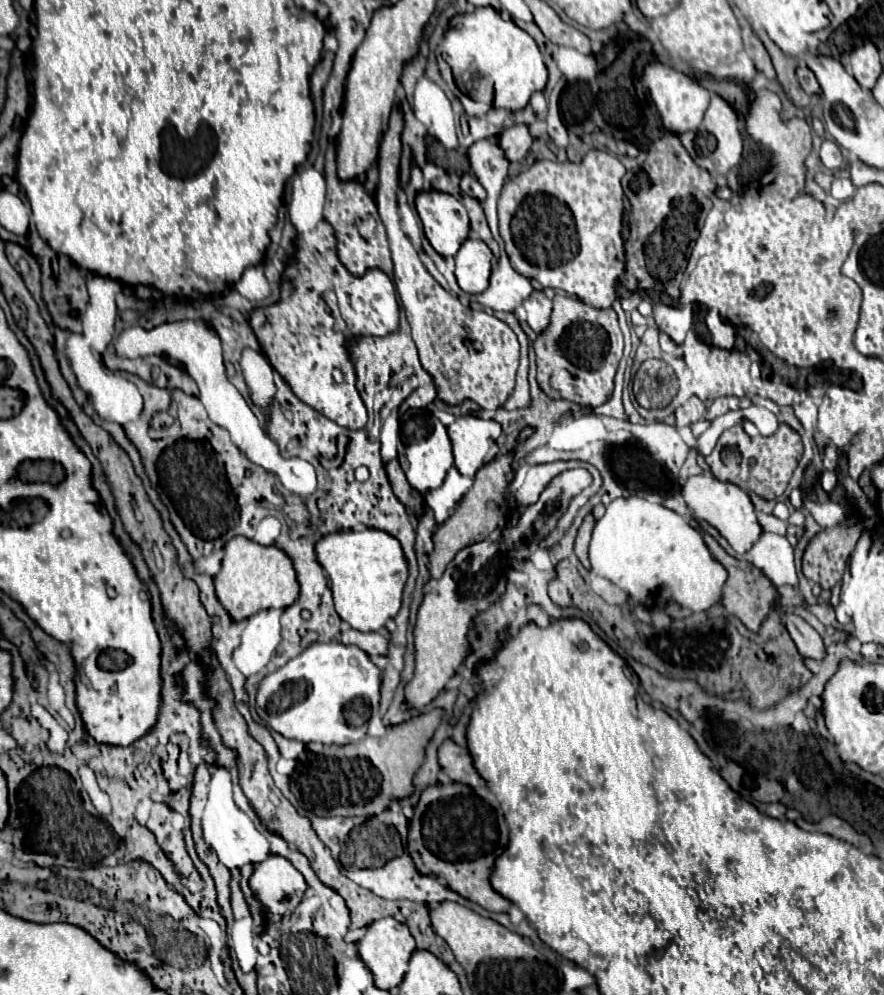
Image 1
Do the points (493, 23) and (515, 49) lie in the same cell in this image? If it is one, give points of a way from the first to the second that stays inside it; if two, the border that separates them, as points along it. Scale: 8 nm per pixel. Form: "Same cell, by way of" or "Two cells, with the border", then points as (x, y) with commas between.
Same cell, by way of (503, 30)

